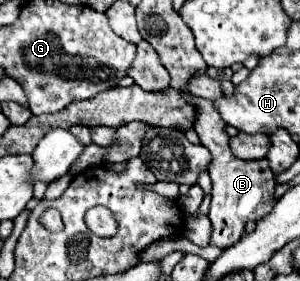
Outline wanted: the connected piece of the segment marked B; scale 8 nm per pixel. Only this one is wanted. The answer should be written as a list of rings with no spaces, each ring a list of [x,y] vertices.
[[[197,96],[189,98],[197,100],[197,108],[201,108],[201,116],[197,116],[197,126],[195,132],[201,138],[201,144],[209,148],[211,152],[211,164],[209,164],[209,176],[213,180],[213,190],[211,190],[211,208],[209,208],[209,220],[213,224],[213,234],[211,234],[211,244],[217,248],[229,248],[241,240],[245,232],[245,224],[249,220],[259,220],[269,210],[273,210],[275,200],[275,184],[273,184],[273,172],[269,168],[267,158],[261,160],[239,160],[231,154],[229,150],[229,136],[225,134],[225,122],[221,120],[219,112],[213,108],[211,100],[203,100]]]

